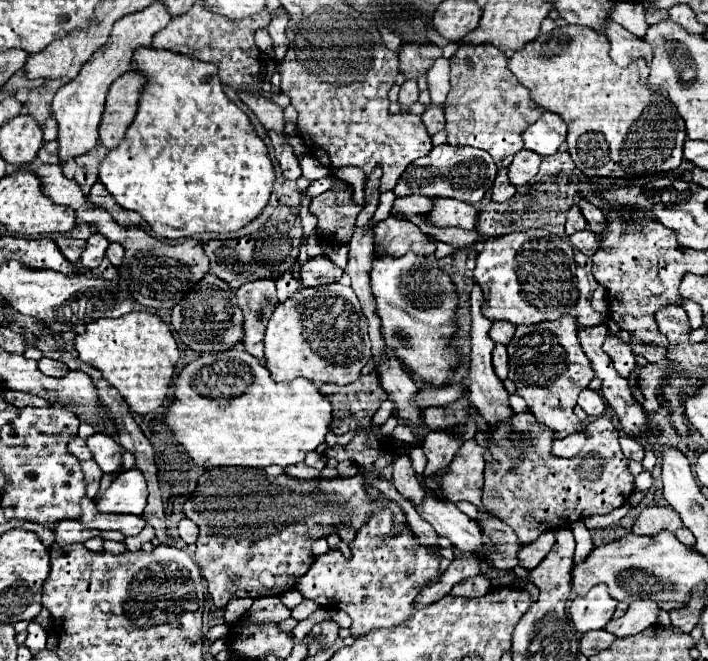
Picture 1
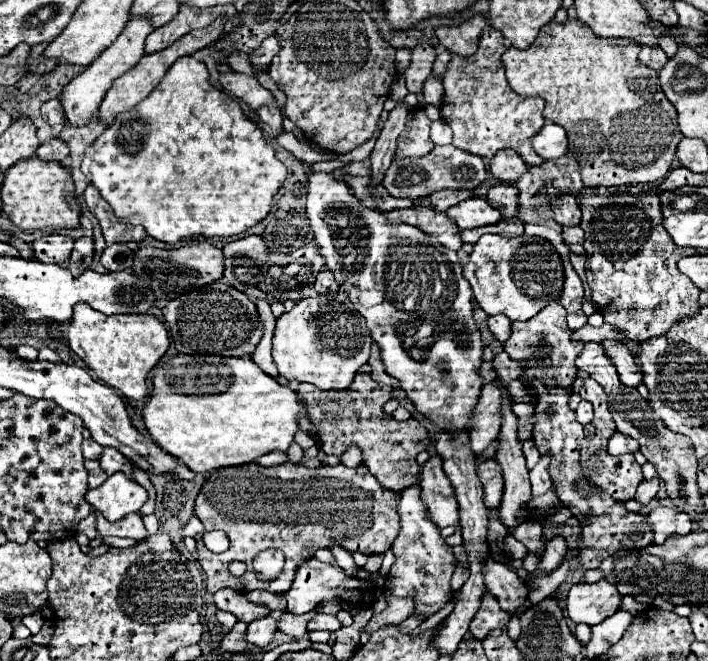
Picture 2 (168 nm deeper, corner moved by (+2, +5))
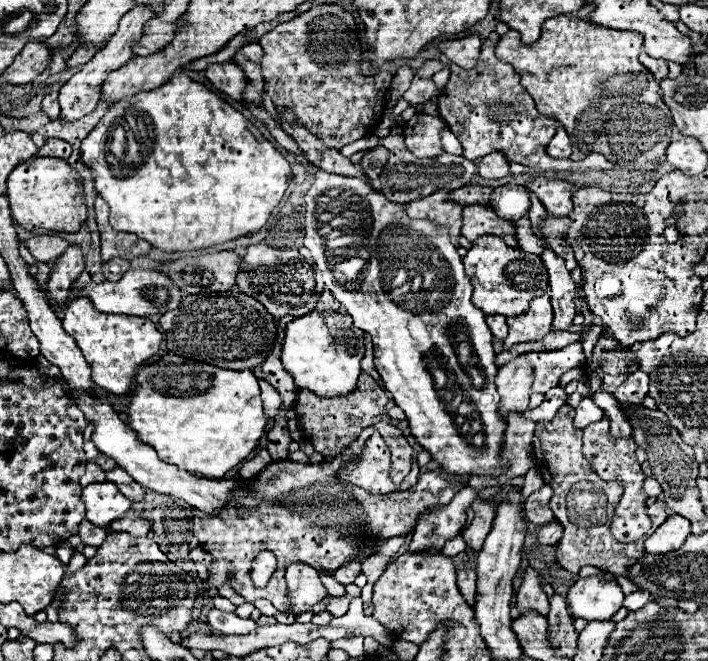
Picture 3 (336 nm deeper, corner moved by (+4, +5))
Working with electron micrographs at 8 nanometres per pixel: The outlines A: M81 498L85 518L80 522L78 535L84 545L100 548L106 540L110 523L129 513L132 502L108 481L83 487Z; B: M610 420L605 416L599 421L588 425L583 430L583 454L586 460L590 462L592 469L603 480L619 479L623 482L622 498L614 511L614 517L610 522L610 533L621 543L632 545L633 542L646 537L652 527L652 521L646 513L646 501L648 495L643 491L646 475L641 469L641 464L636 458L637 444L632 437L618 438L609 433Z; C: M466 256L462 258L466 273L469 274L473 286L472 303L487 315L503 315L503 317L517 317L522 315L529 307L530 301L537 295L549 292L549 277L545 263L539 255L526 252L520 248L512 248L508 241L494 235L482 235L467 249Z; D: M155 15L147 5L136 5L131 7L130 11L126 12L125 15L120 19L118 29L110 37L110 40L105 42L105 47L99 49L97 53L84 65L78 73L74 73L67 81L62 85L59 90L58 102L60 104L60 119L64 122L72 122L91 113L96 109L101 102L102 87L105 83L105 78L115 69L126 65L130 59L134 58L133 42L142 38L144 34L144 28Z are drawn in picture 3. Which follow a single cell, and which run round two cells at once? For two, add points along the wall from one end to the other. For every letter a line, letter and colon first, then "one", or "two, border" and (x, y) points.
A: two, border (85, 517), (96, 526), (102, 526), (107, 529)
B: one
C: one
D: one

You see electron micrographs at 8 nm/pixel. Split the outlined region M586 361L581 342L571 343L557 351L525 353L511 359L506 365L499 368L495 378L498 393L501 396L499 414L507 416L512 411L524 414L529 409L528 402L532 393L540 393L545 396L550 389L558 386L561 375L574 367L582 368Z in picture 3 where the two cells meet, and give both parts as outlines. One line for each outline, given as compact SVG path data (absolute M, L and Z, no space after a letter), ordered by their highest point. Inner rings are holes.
M581 342L571 343L557 351L531 352L523 356L531 361L531 366L533 366L533 393L540 393L544 396L550 389L558 386L561 375L574 367L582 368L587 361Z
M518 355L506 365L502 365L495 378L501 396L499 414L507 416L512 411L524 414L529 409L528 402L533 393L533 382L533 366L523 355Z

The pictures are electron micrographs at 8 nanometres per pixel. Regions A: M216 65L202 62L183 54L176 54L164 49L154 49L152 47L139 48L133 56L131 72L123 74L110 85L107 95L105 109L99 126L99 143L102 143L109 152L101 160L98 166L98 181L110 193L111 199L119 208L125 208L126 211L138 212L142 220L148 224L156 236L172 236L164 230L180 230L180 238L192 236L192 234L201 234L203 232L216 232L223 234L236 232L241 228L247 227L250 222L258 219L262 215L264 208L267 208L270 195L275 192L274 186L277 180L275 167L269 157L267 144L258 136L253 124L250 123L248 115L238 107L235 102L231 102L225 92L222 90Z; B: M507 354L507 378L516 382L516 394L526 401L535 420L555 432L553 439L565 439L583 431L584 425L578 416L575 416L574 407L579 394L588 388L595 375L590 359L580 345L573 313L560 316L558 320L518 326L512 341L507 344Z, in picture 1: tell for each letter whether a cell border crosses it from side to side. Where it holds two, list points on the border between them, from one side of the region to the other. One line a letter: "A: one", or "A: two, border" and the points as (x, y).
A: two, border (131, 70), (142, 73), (145, 86), (133, 120), (119, 142), (109, 149)
B: one

